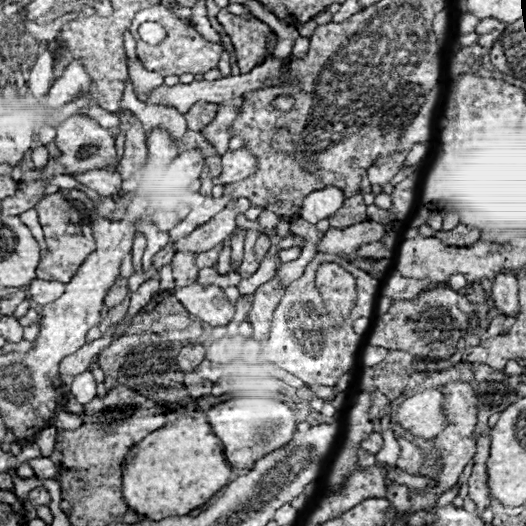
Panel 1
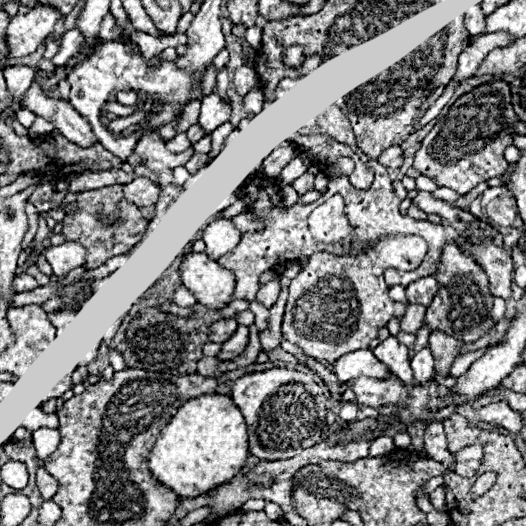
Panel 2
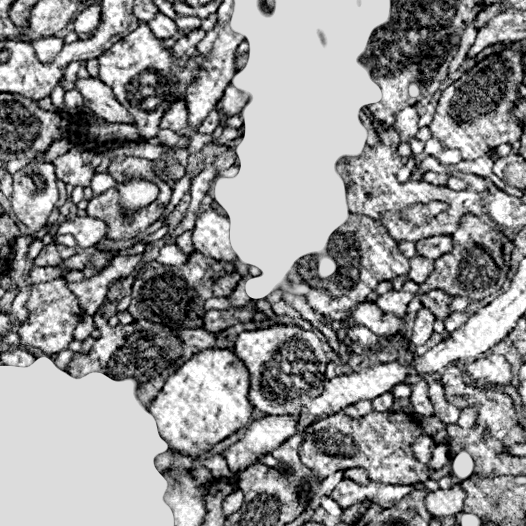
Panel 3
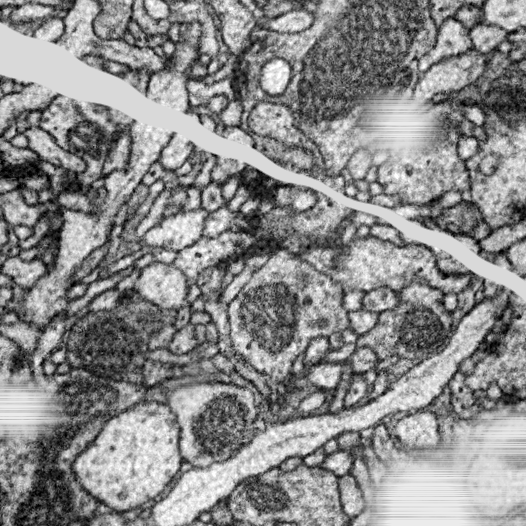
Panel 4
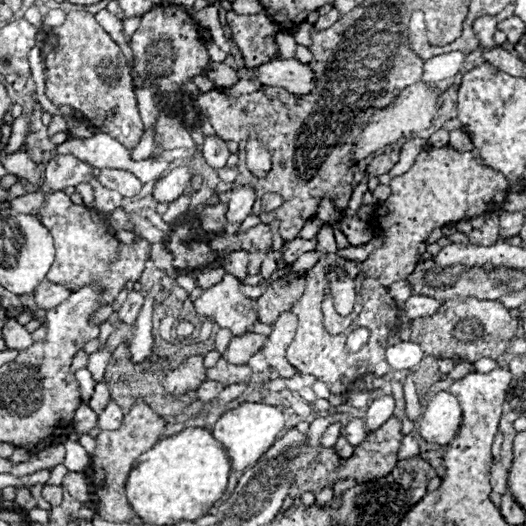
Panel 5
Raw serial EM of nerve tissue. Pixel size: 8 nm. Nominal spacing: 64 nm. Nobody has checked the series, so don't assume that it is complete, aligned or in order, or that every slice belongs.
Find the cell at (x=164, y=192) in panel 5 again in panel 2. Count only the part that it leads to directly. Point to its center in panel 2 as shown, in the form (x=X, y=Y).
(x=214, y=112)

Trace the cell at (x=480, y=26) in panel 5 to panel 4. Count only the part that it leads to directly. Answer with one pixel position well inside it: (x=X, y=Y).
(x=469, y=17)

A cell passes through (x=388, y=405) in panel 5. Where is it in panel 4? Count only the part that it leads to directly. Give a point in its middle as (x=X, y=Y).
(x=359, y=389)

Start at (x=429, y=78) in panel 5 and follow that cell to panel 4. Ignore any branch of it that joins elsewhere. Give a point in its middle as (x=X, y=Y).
(x=453, y=40)

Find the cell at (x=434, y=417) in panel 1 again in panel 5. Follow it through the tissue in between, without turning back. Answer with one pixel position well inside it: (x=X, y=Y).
(x=442, y=419)

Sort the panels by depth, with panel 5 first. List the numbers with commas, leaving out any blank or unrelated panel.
5, 1, 4, 3, 2

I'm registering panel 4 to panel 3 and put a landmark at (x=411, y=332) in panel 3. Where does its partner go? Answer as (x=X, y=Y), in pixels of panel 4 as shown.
(x=348, y=386)

